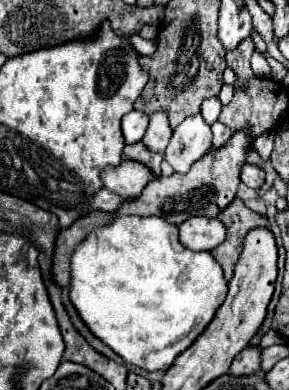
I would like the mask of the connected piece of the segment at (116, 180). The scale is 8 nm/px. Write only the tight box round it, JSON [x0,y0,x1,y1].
[101,161,151,197]

